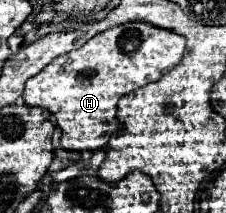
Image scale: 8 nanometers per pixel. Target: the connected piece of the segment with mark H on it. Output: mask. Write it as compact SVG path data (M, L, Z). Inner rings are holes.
M126 23L120 27L106 29L98 35L94 35L86 45L82 45L78 51L70 51L66 55L56 57L48 67L44 67L38 75L26 81L22 99L28 107L44 107L50 113L56 115L58 127L62 129L62 135L68 137L68 151L96 151L104 149L108 145L108 139L118 127L116 121L116 105L120 97L128 95L130 91L148 85L152 81L158 81L164 73L168 73L184 55L186 39L182 35L170 33L168 29L156 29L154 25L146 23Z

